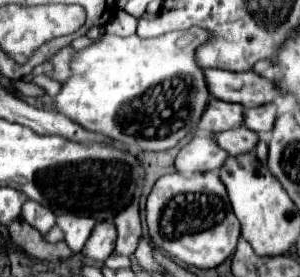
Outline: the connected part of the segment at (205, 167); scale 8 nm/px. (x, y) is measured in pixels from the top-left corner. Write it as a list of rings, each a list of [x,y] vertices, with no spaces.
[[[197,134],[179,152],[175,160],[175,168],[185,176],[193,172],[213,172],[219,170],[227,158],[229,154],[219,148],[219,144],[213,140],[213,134]]]

